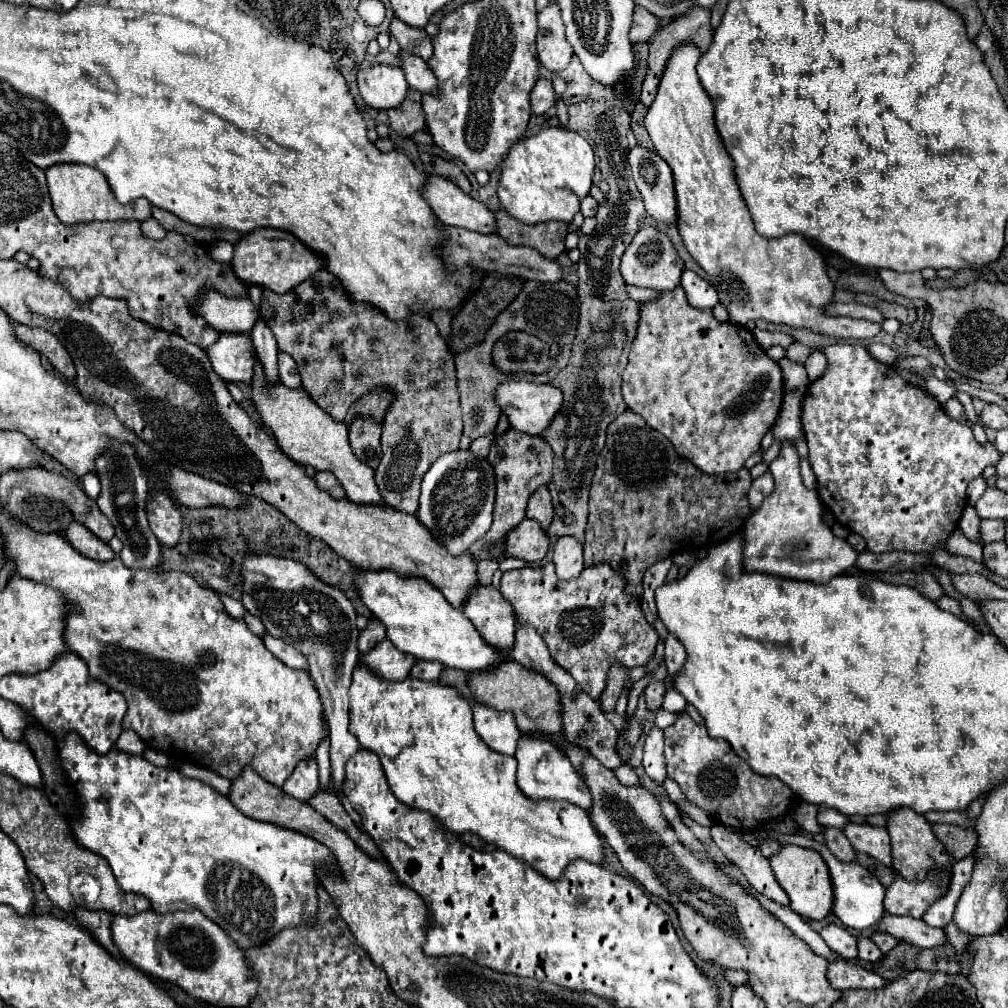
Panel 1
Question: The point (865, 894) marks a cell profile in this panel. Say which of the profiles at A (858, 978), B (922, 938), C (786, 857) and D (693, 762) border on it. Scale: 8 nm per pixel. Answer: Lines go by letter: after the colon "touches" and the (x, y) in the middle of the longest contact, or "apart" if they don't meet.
A: apart
B: touches (878, 921)
C: touches (824, 862)
D: touches (756, 829)

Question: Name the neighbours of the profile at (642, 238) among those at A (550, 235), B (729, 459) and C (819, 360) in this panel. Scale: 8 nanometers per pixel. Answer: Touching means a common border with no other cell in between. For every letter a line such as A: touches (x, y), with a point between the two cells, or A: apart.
A: apart
B: touches (671, 288)
C: apart

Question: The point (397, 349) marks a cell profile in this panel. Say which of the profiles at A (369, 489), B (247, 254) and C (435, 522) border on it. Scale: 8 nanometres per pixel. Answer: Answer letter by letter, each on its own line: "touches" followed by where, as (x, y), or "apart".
A: touches (320, 406)
B: touches (295, 286)
C: touches (426, 471)

